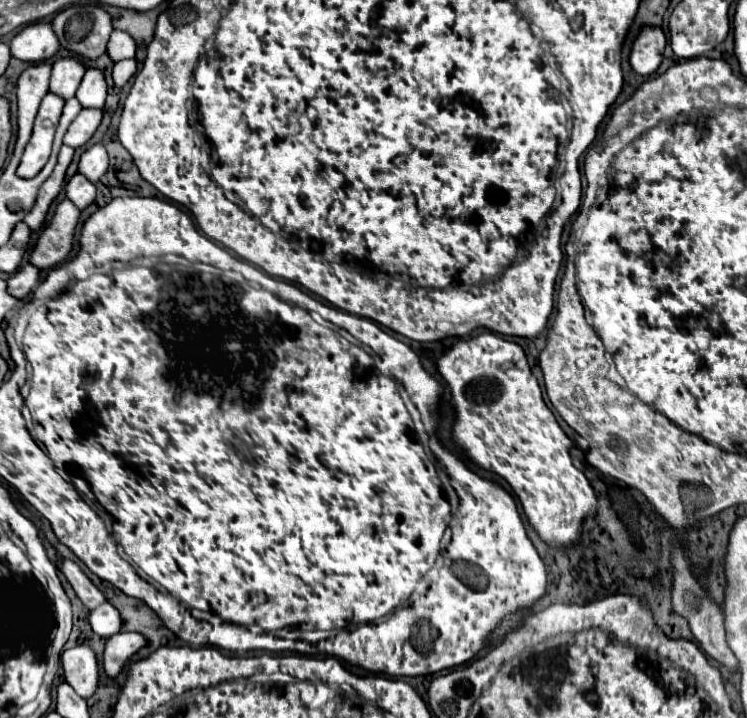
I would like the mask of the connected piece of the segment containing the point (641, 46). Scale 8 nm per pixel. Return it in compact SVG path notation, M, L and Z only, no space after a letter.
M641 26L629 52L631 68L641 76L653 74L661 64L665 42L665 34L659 26Z

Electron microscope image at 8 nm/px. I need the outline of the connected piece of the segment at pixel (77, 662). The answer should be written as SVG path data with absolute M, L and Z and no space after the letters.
M75 646L71 650L65 650L61 660L65 680L73 686L73 690L81 698L93 696L99 684L99 662L95 652L89 646Z

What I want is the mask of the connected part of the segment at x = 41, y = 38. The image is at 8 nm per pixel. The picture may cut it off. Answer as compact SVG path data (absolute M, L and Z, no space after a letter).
M49 22L27 24L13 40L11 54L25 62L41 62L59 50L59 38Z

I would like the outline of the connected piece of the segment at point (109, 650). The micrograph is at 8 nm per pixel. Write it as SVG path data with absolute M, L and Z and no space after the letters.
M119 632L113 638L109 638L103 654L103 668L107 676L117 678L131 660L131 656L137 654L145 644L145 638L137 632Z

